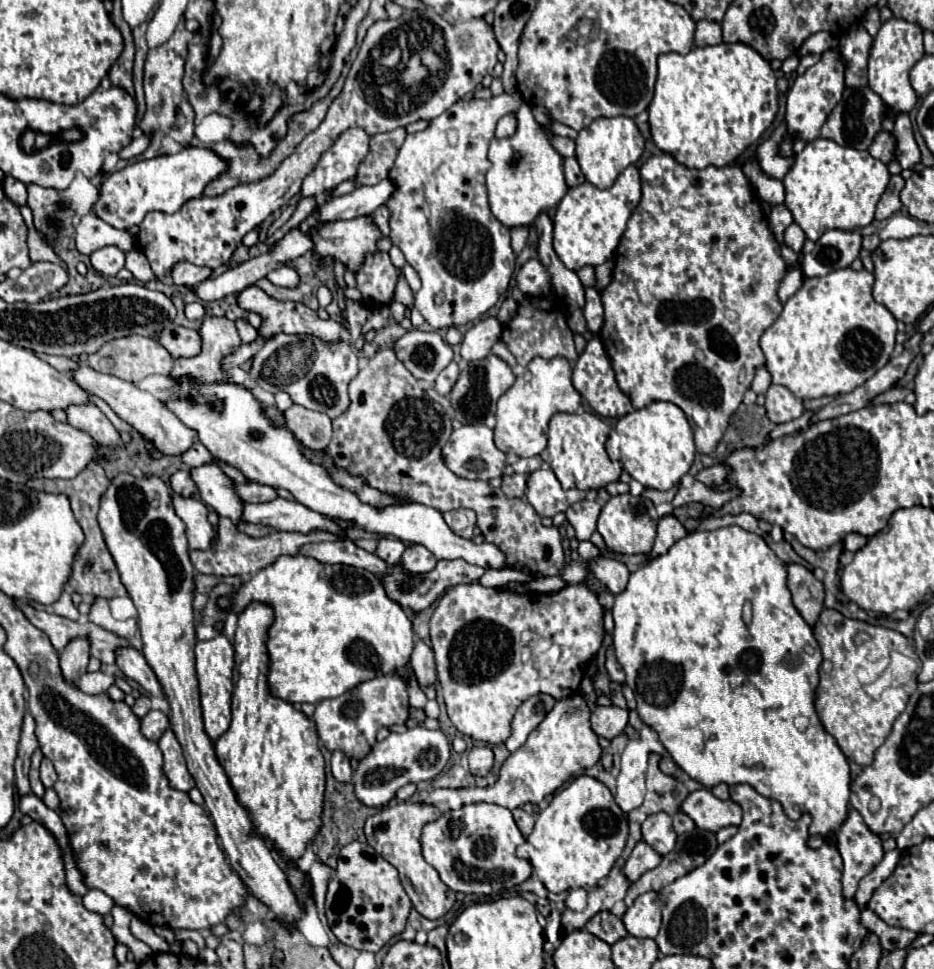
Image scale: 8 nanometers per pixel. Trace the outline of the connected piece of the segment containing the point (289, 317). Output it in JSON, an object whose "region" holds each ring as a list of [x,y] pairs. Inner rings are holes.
{"region":[[[249,285],[247,289],[243,289],[237,295],[237,305],[245,311],[253,311],[261,317],[261,327],[259,327],[259,337],[269,339],[277,333],[307,333],[307,335],[315,335],[321,337],[323,341],[337,341],[341,335],[341,323],[333,321],[333,319],[319,319],[317,313],[309,307],[305,307],[303,303],[295,303],[295,301],[279,301],[271,295],[267,295],[261,287],[257,285]]]}

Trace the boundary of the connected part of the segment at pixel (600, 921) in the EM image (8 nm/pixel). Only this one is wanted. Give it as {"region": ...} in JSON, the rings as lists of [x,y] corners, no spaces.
{"region":[[[599,911],[593,919],[589,919],[585,929],[609,945],[613,945],[615,941],[619,941],[621,937],[627,935],[623,921],[609,911]]]}

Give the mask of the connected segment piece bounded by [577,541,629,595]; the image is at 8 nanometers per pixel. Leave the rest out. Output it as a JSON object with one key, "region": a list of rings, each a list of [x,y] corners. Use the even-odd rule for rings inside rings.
{"region":[[[581,541],[579,547],[577,547],[577,553],[583,561],[587,561],[589,569],[595,573],[595,577],[613,593],[621,593],[627,585],[627,579],[629,579],[629,569],[617,561],[617,559],[609,559],[609,557],[603,557],[599,547],[593,545],[591,541]]]}

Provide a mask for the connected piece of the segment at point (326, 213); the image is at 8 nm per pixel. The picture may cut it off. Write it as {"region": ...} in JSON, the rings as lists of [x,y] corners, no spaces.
{"region":[[[383,179],[373,187],[357,187],[347,195],[331,197],[329,201],[325,201],[325,205],[319,207],[319,219],[335,221],[353,219],[357,215],[369,215],[377,207],[385,205],[385,199],[389,199],[393,191],[397,191],[397,187],[393,187],[393,179]]]}

